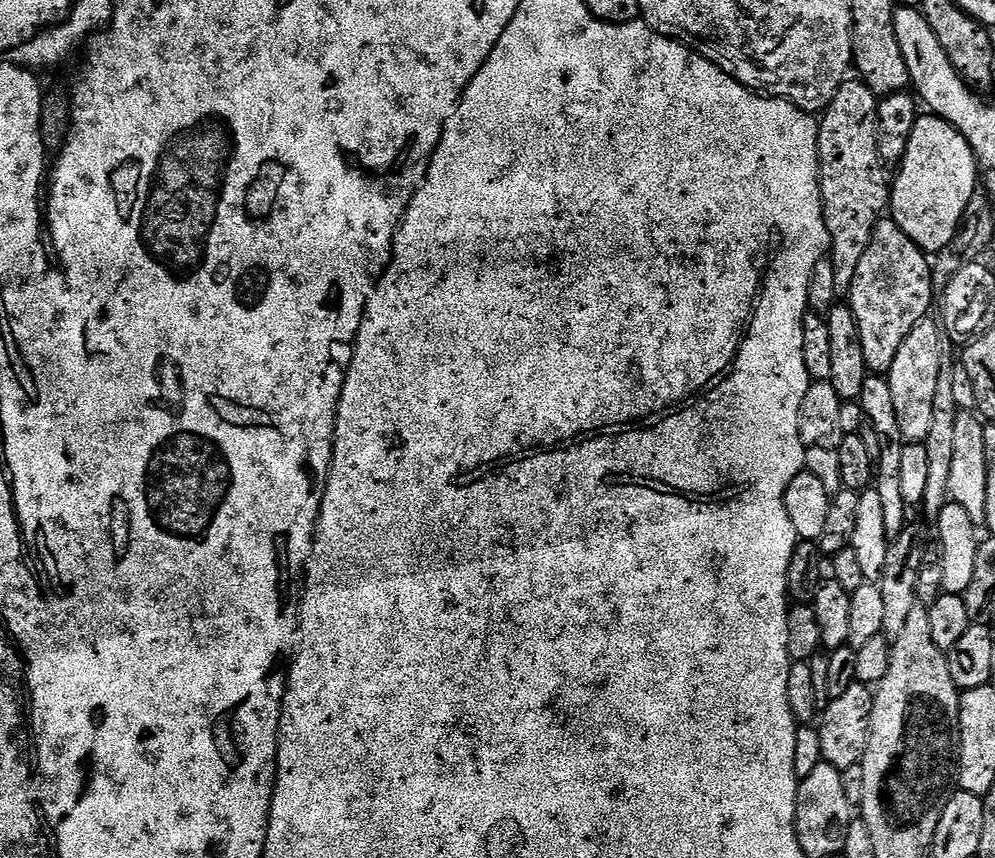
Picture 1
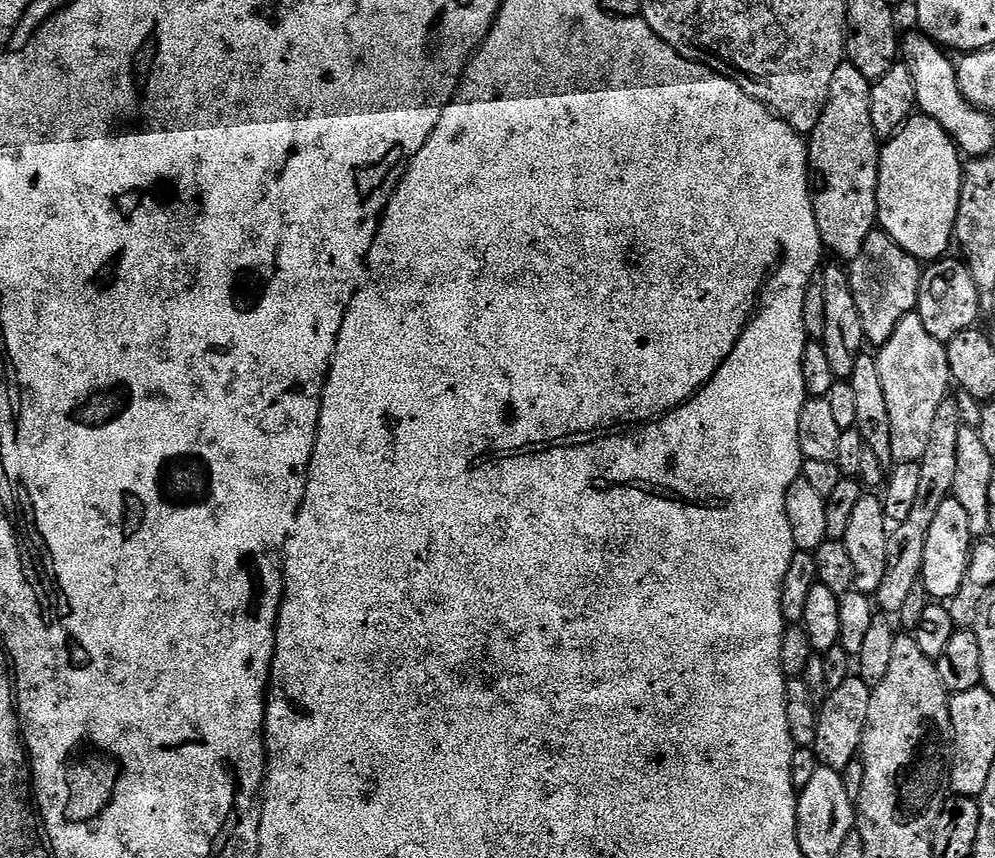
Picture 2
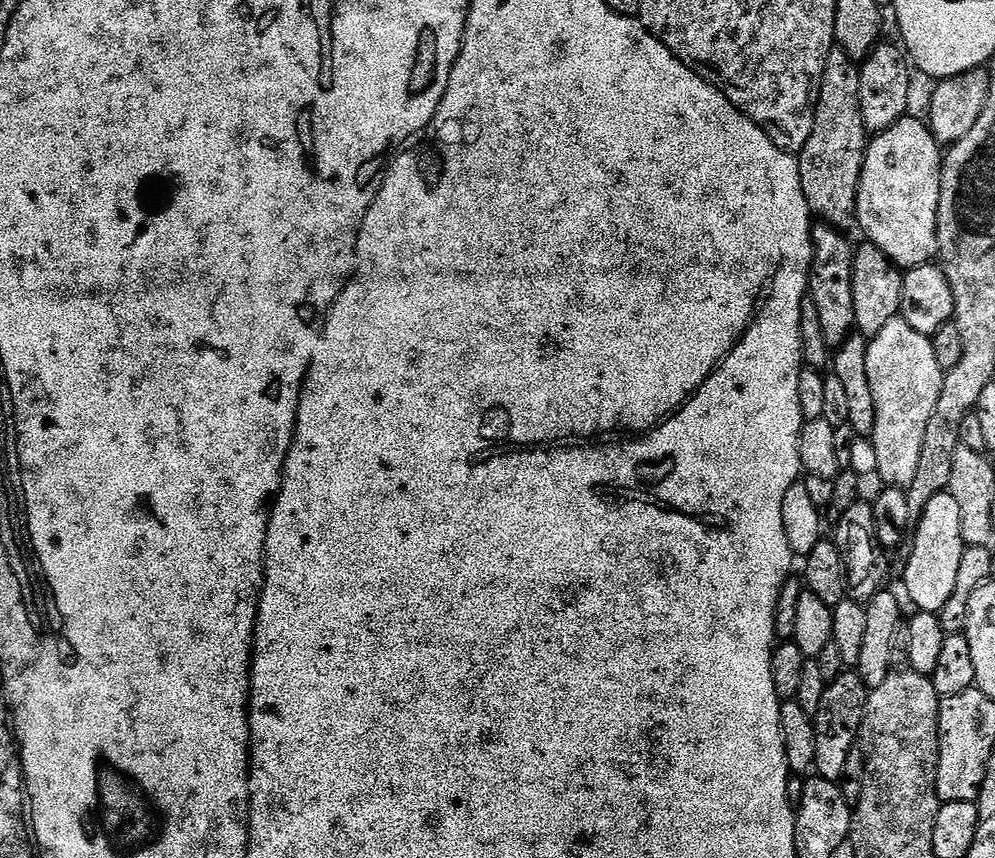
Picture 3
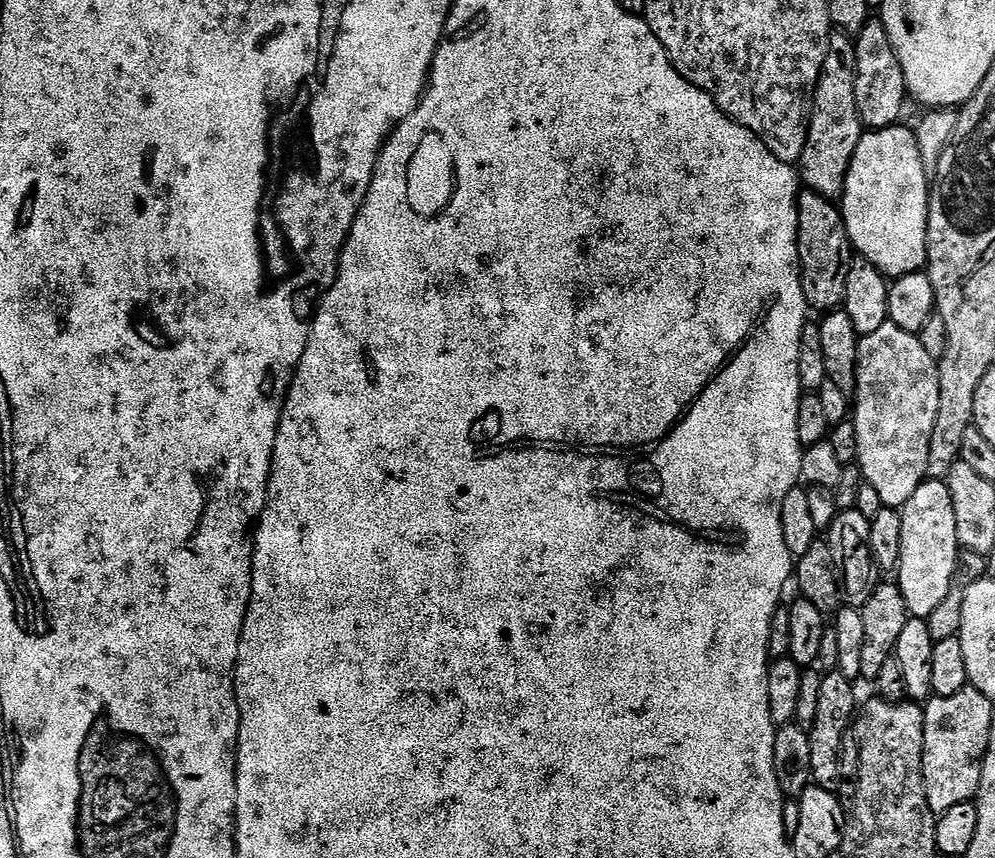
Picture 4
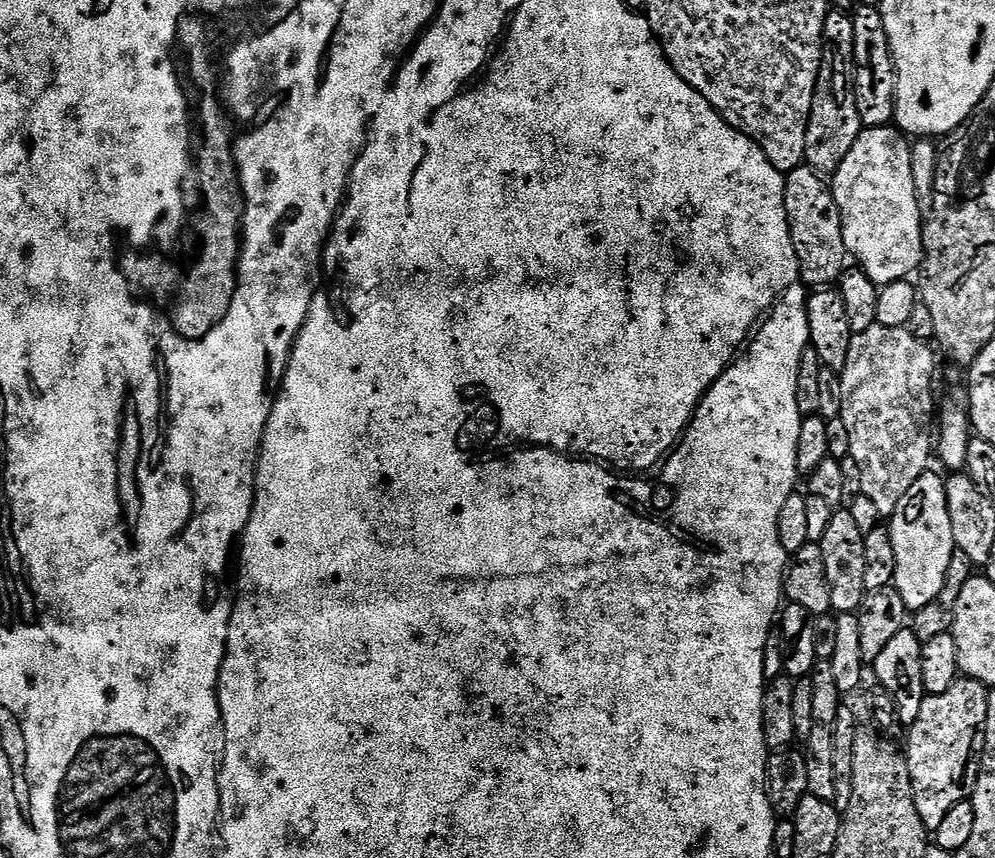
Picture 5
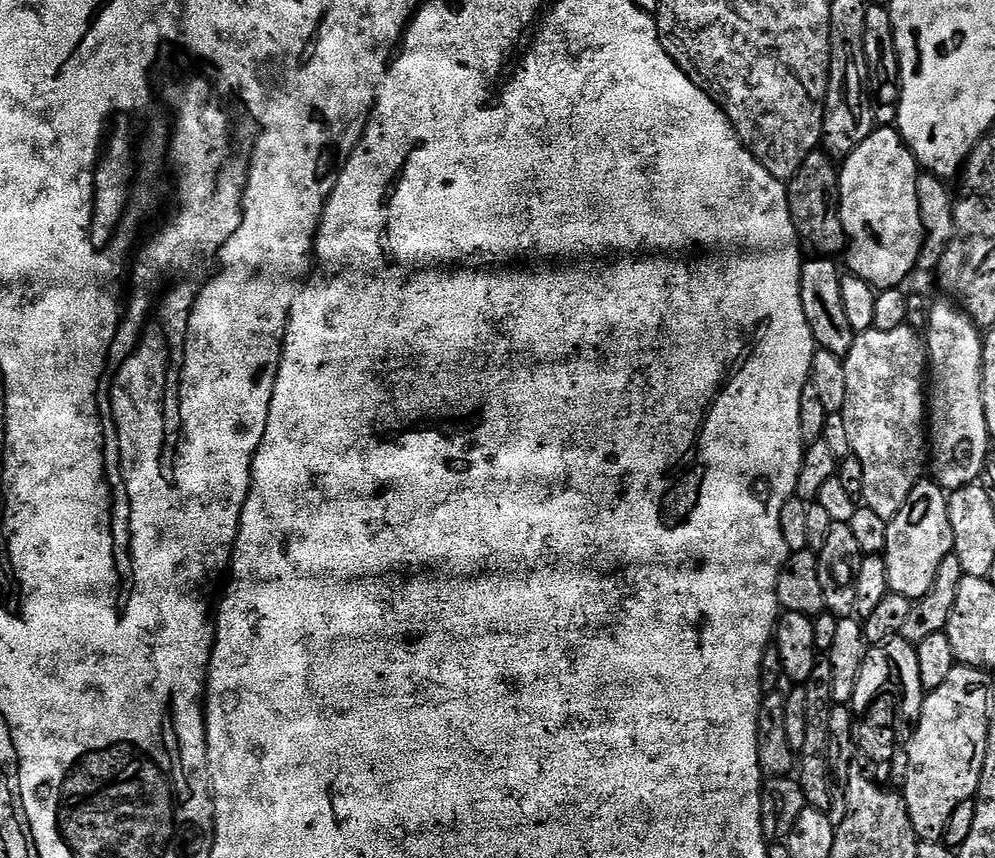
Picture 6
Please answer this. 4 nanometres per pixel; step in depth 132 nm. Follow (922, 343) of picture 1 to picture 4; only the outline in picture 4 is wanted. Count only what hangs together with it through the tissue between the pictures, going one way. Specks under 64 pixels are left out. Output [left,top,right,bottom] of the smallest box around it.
[850,322,939,508]

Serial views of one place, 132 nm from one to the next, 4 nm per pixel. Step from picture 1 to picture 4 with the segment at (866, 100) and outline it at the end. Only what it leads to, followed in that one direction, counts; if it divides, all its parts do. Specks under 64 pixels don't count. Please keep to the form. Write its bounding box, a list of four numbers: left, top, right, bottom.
[798,31,862,202]

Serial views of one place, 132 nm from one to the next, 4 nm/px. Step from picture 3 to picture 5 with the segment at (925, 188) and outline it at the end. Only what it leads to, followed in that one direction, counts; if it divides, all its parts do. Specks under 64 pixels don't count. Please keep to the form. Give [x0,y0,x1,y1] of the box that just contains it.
[830,126,924,286]

